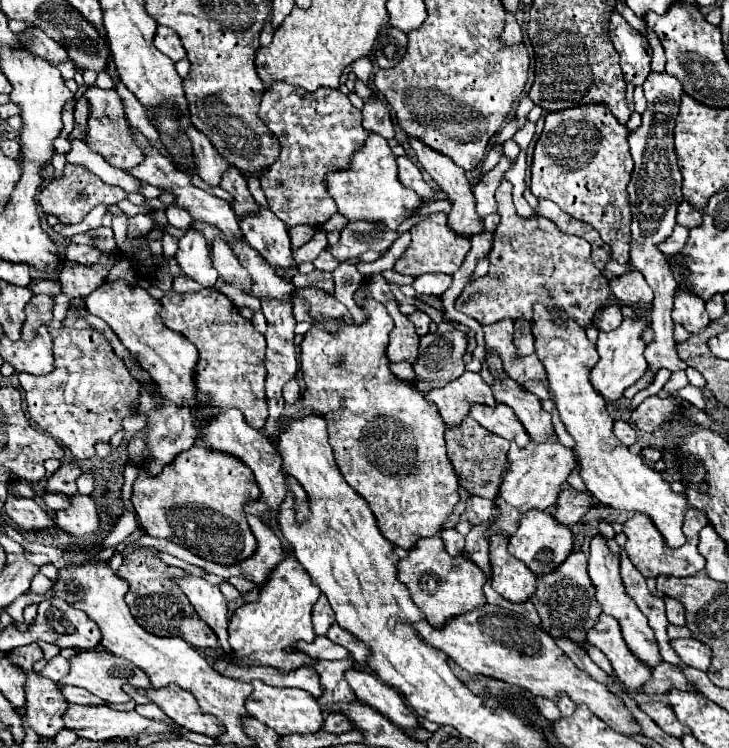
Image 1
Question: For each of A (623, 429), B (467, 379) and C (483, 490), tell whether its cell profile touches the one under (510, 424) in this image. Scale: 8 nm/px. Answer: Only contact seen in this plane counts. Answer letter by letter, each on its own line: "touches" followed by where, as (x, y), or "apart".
A: apart
B: touches (479, 403)
C: touches (489, 431)

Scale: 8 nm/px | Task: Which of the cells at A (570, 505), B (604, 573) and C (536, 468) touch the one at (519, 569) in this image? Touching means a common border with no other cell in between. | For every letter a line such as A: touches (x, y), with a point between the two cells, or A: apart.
A: apart
B: apart
C: touches (500, 533)

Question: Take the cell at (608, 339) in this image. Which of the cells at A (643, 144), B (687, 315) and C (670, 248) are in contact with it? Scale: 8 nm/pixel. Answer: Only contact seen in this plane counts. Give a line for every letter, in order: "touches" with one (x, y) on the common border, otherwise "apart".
A: touches (645, 358)
B: apart
C: apart

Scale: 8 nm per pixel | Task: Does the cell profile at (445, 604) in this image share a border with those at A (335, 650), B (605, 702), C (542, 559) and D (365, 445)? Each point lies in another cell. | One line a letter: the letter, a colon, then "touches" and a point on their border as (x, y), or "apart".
A: apart
B: touches (453, 616)
C: apart
D: touches (422, 537)

